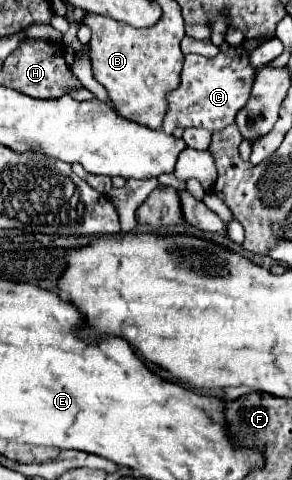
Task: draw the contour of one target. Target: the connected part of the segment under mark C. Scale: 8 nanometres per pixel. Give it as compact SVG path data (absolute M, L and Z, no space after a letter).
M242 44L230 46L228 52L218 52L214 58L188 54L184 60L182 84L168 96L168 114L164 118L162 130L172 134L176 126L196 126L210 132L220 132L224 126L234 124L238 110L246 106L254 78L256 68L250 64L250 52Z

